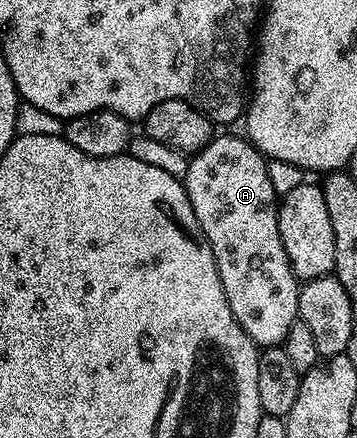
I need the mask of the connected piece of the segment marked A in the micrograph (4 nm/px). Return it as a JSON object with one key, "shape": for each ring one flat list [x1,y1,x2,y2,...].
{"shape":[[217,134,201,151,192,153,190,160,193,161,186,166,185,176,183,175,185,193,213,251,215,266,219,270,219,278,223,282,223,292,227,294,231,312,254,344,261,348,284,345,287,330,291,330,291,326,299,319,299,279,289,264,283,238,279,238,279,197,271,186,271,178,267,178,266,157,262,156,259,149,249,143,244,135]]}

